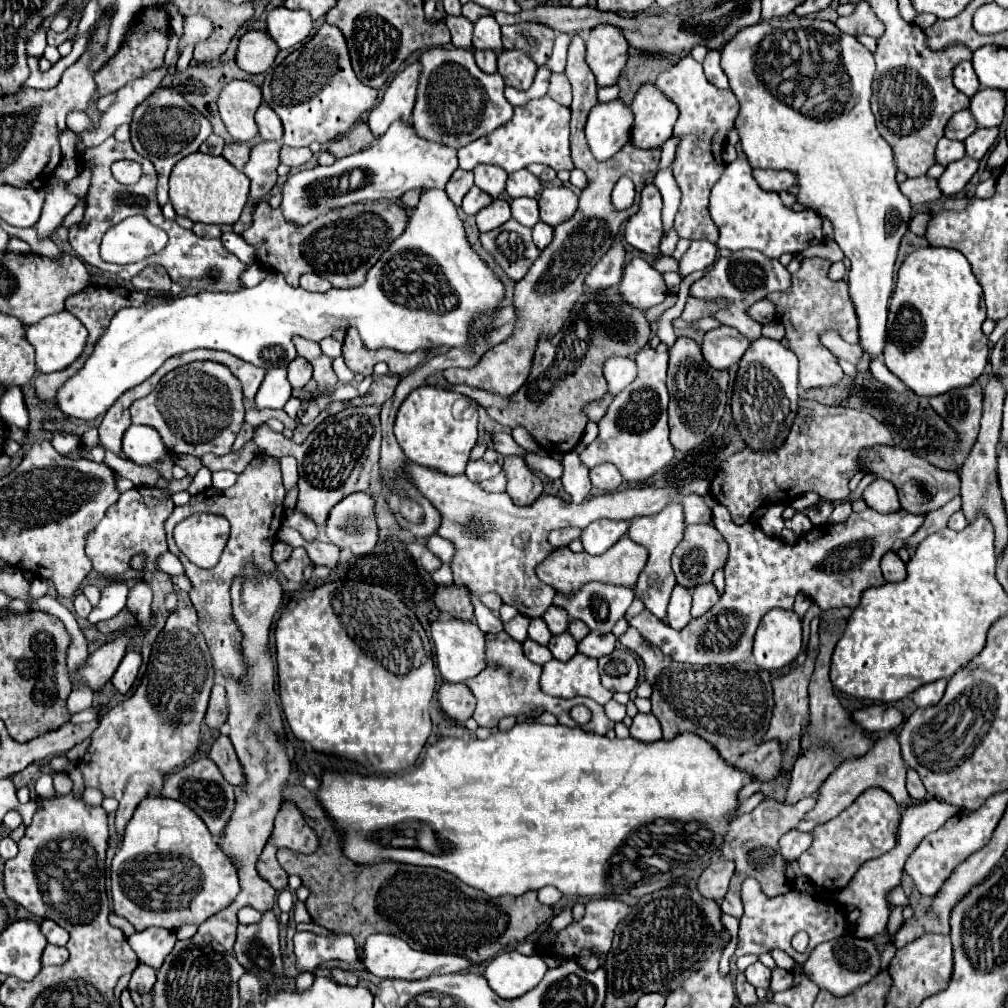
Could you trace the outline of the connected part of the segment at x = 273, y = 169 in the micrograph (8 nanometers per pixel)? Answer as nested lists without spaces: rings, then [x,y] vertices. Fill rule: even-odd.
[[[259,142],[251,148],[251,156],[243,168],[247,178],[251,180],[251,200],[259,202],[277,182],[277,166],[279,166],[281,142]]]

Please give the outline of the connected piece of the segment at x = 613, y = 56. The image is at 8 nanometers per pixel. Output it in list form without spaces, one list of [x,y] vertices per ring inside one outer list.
[[[599,24],[587,36],[587,64],[597,78],[597,86],[617,84],[619,74],[627,64],[629,44],[619,28]]]

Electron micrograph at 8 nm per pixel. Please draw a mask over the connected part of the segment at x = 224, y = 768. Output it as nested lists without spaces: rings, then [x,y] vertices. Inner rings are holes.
[[[219,736],[209,752],[209,758],[217,764],[217,768],[221,770],[221,774],[225,776],[225,780],[237,788],[245,786],[245,772],[241,768],[241,762],[235,754],[235,748],[229,740],[229,736]]]

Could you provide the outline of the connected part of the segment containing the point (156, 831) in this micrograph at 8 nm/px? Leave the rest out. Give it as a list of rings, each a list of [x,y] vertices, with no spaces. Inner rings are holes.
[[[149,796],[137,806],[111,864],[111,898],[113,912],[117,916],[129,920],[137,932],[151,926],[175,932],[183,924],[203,924],[209,916],[217,914],[221,908],[227,908],[237,894],[237,868],[231,864],[231,860],[227,860],[227,854],[219,848],[211,832],[207,832],[203,820],[199,820],[191,808],[187,808],[183,802],[155,796]]]

